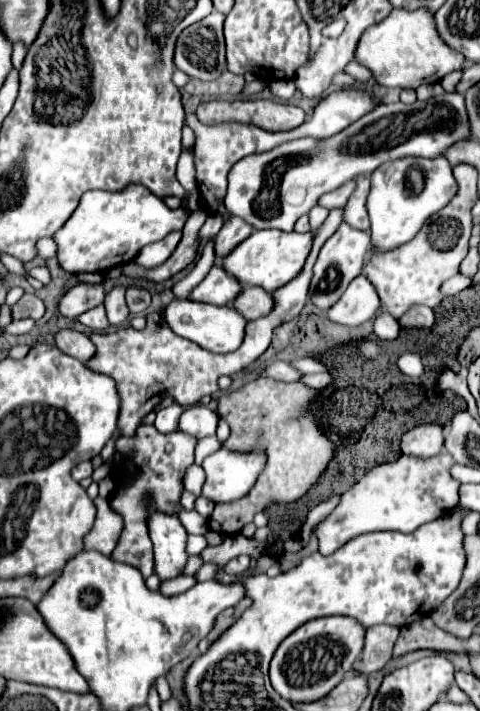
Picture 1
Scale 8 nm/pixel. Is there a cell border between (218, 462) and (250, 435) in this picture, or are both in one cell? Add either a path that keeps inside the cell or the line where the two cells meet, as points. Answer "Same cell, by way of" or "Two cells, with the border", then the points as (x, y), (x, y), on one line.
Two cells, with the border (255, 484), (259, 475), (262, 474), (266, 463), (264, 454), (257, 452), (237, 453), (221, 448)

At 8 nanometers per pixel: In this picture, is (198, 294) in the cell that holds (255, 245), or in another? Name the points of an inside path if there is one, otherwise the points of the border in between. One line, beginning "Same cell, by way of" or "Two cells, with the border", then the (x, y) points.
Two cells, with the border (218, 262), (221, 264), (221, 267), (224, 269), (224, 272), (227, 272), (229, 275), (232, 275), (243, 286)

